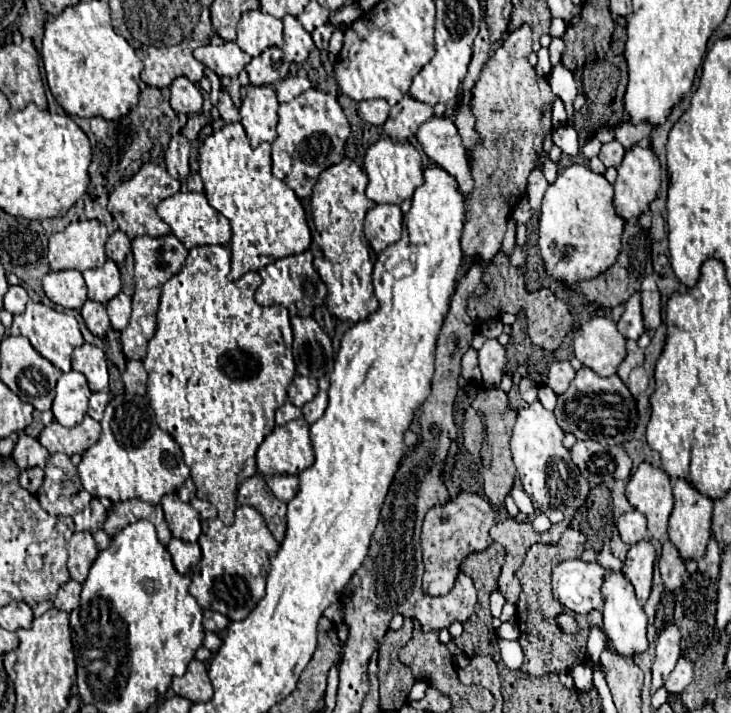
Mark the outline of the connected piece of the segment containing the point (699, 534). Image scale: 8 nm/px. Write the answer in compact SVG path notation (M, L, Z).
M671 478L671 486L673 486L673 498L675 498L675 508L671 512L669 518L669 540L679 548L681 556L685 560L691 558L701 558L705 554L705 546L707 540L711 536L711 504L713 500L705 494L701 494L691 480L685 478Z

